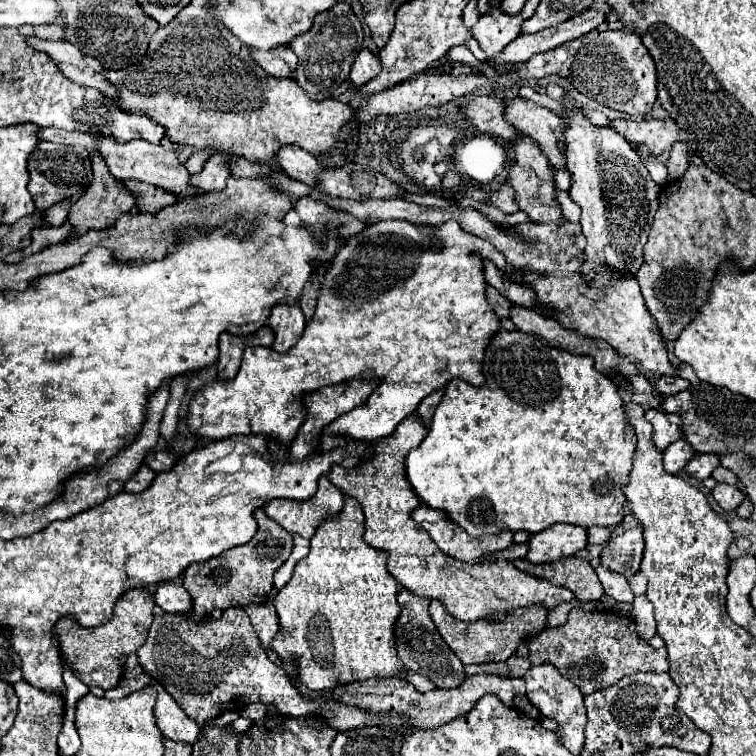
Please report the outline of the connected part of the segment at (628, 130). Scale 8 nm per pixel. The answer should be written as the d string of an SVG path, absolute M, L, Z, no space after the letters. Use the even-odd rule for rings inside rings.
M619 118L611 120L611 128L619 132L625 140L637 144L639 148L647 148L651 156L659 156L667 146L675 146L675 142L685 142L679 134L679 128L671 118L655 120L655 118Z

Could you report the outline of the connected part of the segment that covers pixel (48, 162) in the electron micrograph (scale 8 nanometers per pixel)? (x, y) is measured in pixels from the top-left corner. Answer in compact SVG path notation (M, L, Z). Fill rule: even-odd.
M41 142L37 146L37 150L29 158L29 174L31 182L27 188L35 200L37 210L47 210L53 204L71 196L81 196L85 188L93 182L89 152L83 146L65 146L55 142Z

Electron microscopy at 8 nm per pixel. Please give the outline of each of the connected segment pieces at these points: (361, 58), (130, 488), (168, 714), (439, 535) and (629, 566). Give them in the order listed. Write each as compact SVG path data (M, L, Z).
M363 48L359 50L353 66L351 66L351 82L353 86L363 86L367 84L371 78L375 78L381 70L381 62L379 58L369 50L369 48Z
M141 466L137 470L137 474L129 482L125 482L125 490L127 492L143 492L145 488L151 486L151 482L155 480L155 476L157 476L157 472L151 472L149 466Z
M151 680L149 684L153 684L157 688L157 704L153 710L155 722L159 726L159 730L169 736L171 740L183 740L193 744L199 736L199 724L195 724L181 708L179 704L163 690L161 684L157 684L155 680Z
M419 506L413 512L413 520L421 524L433 538L433 542L453 558L463 562L475 562L485 554L507 548L513 542L513 532L503 530L487 538L471 538L467 532L459 530L441 510L429 510L429 506Z
M637 526L623 532L621 536L611 538L599 556L603 568L623 574L627 578L635 596L647 594L645 578L639 572L641 554L643 554L643 530Z

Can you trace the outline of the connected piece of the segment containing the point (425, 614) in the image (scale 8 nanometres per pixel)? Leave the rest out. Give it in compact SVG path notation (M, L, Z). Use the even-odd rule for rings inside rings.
M401 588L401 592L397 594L397 602L401 606L401 614L395 622L395 646L397 646L397 656L399 660L409 668L415 670L423 676L427 676L437 688L443 690L451 690L455 686L459 686L463 682L463 664L461 660L455 656L455 652L443 642L441 634L437 632L435 624L431 622L429 616L429 598L411 594L407 588Z

